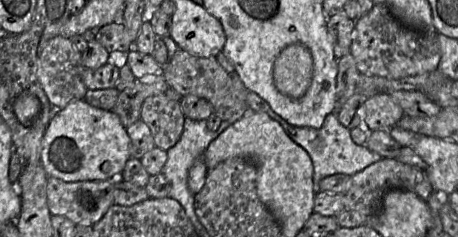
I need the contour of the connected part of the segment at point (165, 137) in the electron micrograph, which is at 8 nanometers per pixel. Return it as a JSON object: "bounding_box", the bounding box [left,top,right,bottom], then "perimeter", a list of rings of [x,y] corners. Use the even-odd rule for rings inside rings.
{"bounding_box":[140,93,185,151],"perimeter":[[[164,93],[148,97],[141,107],[140,120],[150,128],[155,146],[165,151],[179,141],[185,119],[180,102]]]}

